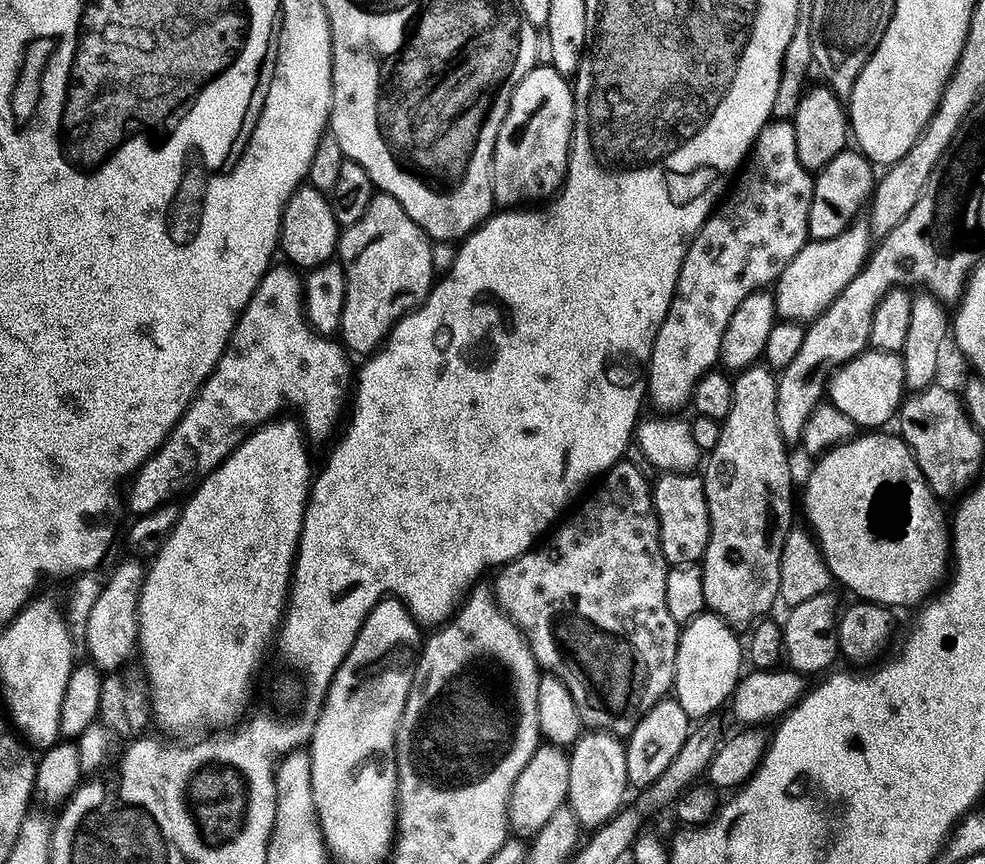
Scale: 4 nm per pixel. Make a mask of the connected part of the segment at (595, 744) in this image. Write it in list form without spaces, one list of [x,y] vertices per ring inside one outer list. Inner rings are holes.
[[[595,730],[581,733],[579,739],[571,745],[568,754],[570,782],[566,802],[574,810],[583,829],[595,830],[621,811],[620,806],[630,786],[626,774],[625,747],[619,737]]]

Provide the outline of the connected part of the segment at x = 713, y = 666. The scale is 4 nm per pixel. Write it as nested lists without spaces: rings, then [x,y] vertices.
[[[707,610],[680,629],[672,686],[675,700],[693,721],[700,722],[711,717],[708,716],[711,712],[718,711],[723,704],[725,707],[731,701],[732,692],[742,675],[742,640],[740,642],[735,635],[739,636],[721,616]]]

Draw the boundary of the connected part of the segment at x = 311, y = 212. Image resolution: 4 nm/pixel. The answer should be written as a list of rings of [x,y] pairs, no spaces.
[[[301,186],[286,202],[280,214],[279,251],[289,265],[311,270],[329,263],[337,255],[342,228],[337,224],[329,197],[311,186]]]

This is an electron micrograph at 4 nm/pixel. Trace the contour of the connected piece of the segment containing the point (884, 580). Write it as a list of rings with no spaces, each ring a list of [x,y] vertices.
[[[868,430],[862,434],[865,436],[853,435],[852,439],[829,448],[813,463],[817,464],[813,466],[812,473],[809,474],[808,481],[804,484],[804,516],[808,519],[807,527],[819,545],[819,551],[824,558],[825,566],[828,567],[831,579],[836,584],[840,583],[842,587],[849,588],[856,595],[853,597],[861,601],[883,604],[896,609],[904,608],[907,604],[919,605],[921,601],[931,597],[941,587],[942,581],[950,572],[950,528],[946,523],[946,512],[944,516],[943,510],[940,509],[941,501],[924,480],[922,470],[916,465],[916,459],[912,456],[908,443],[899,435],[891,436],[886,431],[888,430]]]

